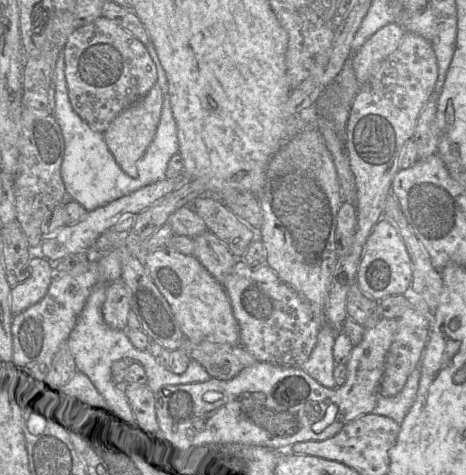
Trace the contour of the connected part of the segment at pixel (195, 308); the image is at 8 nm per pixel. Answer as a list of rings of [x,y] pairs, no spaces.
[[[164,246],[149,252],[143,263],[190,344],[210,342],[239,345],[240,330],[227,292],[195,256]]]

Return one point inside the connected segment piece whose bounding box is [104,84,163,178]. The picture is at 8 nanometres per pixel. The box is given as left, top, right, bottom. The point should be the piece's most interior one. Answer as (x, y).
(129, 135)

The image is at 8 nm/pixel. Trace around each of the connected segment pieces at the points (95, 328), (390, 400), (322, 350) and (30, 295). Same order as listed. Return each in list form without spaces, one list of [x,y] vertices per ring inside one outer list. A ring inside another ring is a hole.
[[[99,282],[92,289],[85,307],[67,340],[68,346],[74,357],[77,370],[89,377],[93,385],[102,394],[113,412],[119,418],[132,426],[135,430],[140,430],[140,422],[124,395],[123,386],[113,381],[111,368],[115,362],[120,359],[129,358],[134,362],[140,363],[147,375],[146,385],[155,394],[167,385],[205,382],[209,380],[211,376],[200,363],[192,359],[184,373],[175,374],[161,366],[149,350],[138,350],[135,348],[124,330],[114,330],[110,328],[105,323],[102,313],[107,286],[108,283]]]
[[[416,367],[408,376],[403,389],[394,397],[378,395],[373,413],[393,419],[399,425],[413,405],[419,387],[420,367]]]
[[[327,322],[321,327],[317,342],[309,358],[301,368],[318,383],[327,388],[336,388],[333,370],[336,365],[333,358],[333,345],[337,332]]]
[[[31,257],[18,277],[18,283],[10,291],[10,308],[17,315],[38,303],[47,293],[54,277],[54,264],[44,257]]]

